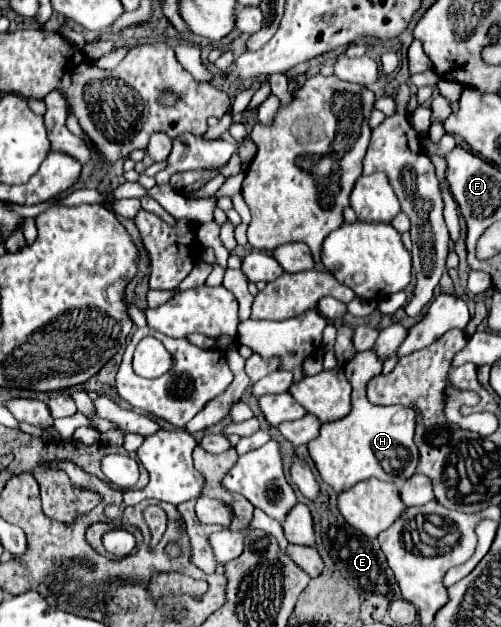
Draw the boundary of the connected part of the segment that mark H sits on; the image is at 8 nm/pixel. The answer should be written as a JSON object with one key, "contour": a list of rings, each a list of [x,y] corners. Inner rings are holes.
{"contour":[[[363,351],[357,353],[347,365],[347,379],[353,387],[353,409],[347,417],[323,423],[321,435],[313,439],[309,447],[309,455],[321,475],[321,479],[331,485],[337,493],[347,491],[359,481],[365,479],[381,479],[391,483],[405,483],[419,463],[417,445],[413,443],[415,433],[415,409],[409,409],[405,405],[373,405],[365,397],[367,381],[381,373],[381,359],[375,355],[375,351]]]}

